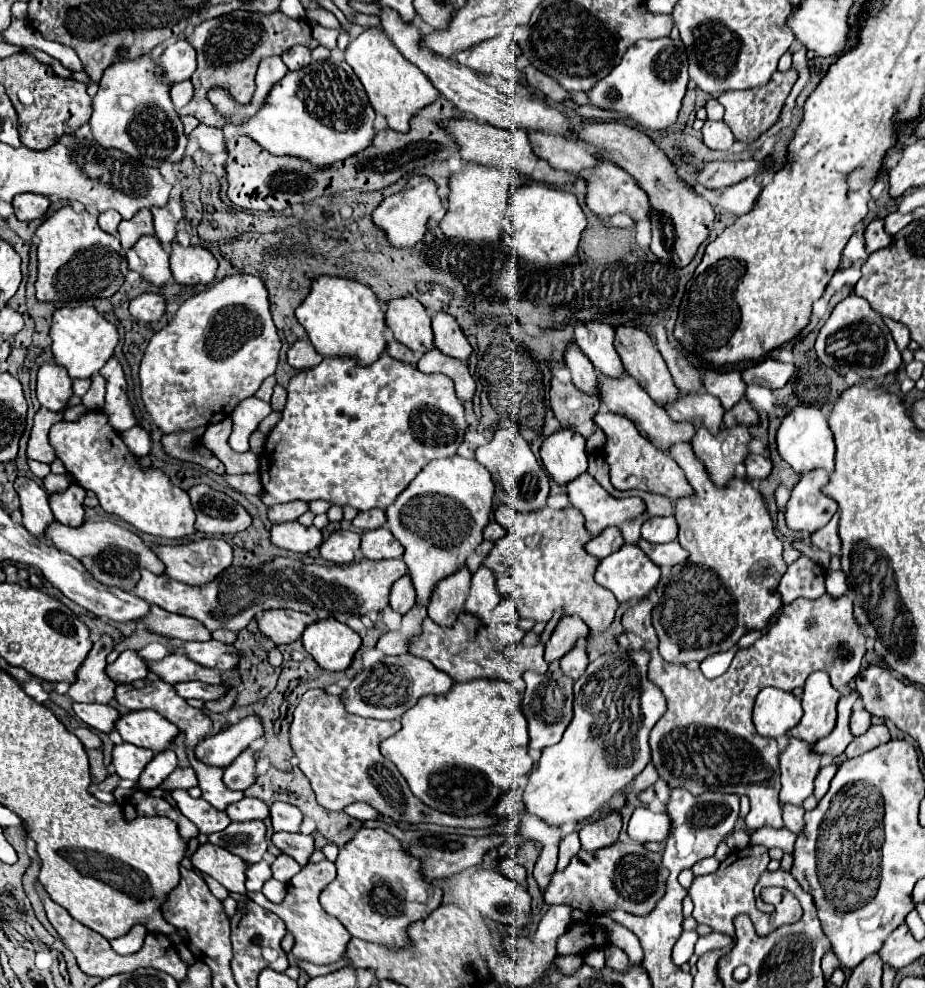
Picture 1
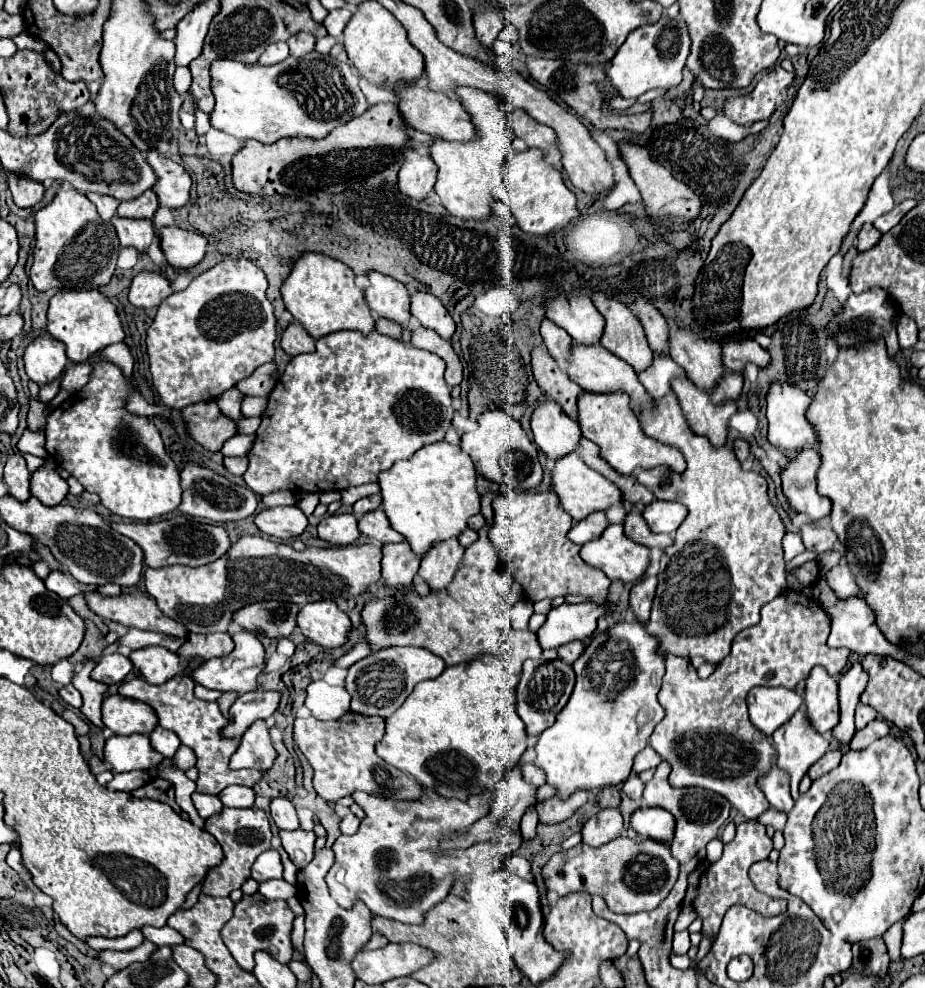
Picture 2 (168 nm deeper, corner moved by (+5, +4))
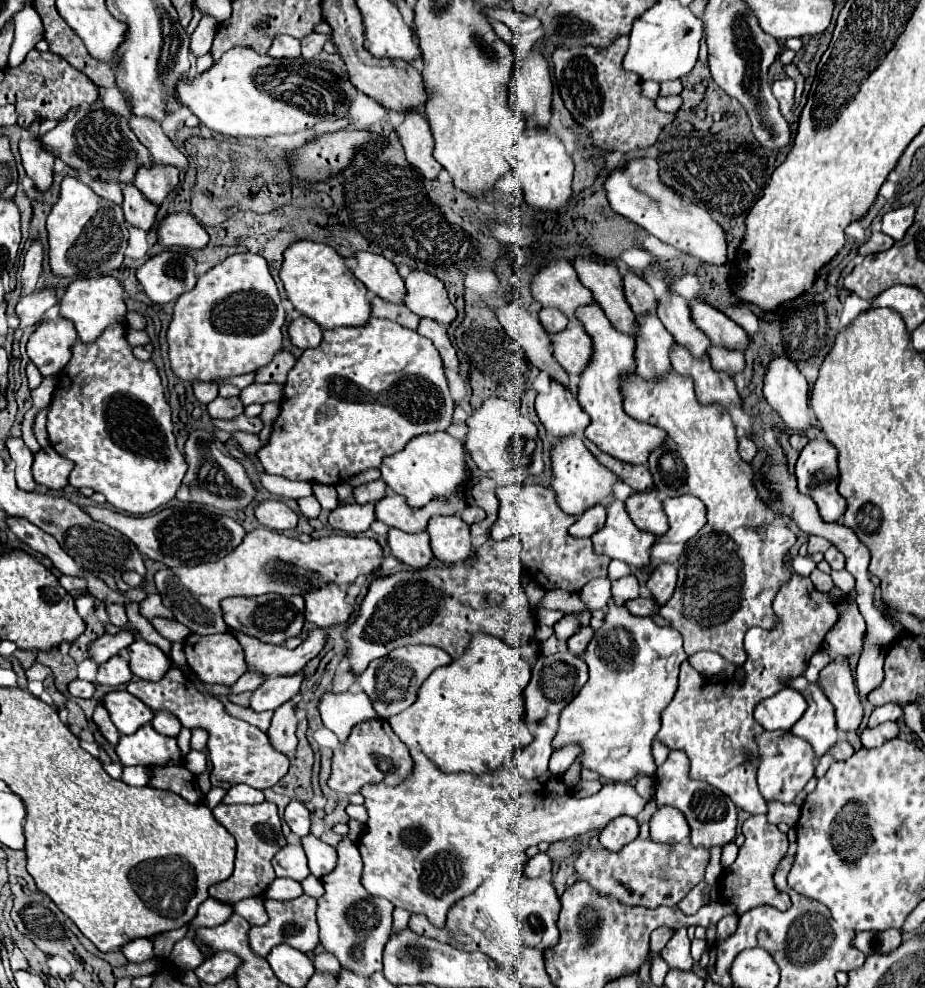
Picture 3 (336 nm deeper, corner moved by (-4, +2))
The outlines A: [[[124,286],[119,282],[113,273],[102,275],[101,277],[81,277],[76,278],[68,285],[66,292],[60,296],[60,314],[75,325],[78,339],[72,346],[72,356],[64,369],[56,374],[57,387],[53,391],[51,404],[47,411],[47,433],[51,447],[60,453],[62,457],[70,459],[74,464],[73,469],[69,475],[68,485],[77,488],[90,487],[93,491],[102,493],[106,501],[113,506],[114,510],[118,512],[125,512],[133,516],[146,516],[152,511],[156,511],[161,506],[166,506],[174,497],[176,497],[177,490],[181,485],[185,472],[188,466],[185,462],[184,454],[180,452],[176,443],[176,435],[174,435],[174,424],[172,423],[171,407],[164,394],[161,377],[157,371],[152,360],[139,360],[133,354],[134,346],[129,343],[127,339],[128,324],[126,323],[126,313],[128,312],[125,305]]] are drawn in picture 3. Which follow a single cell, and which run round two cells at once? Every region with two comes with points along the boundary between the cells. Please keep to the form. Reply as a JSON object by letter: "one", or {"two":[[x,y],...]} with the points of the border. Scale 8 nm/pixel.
{"A":{"two":[[125,322],[111,324],[91,343],[86,343],[78,338]]}}

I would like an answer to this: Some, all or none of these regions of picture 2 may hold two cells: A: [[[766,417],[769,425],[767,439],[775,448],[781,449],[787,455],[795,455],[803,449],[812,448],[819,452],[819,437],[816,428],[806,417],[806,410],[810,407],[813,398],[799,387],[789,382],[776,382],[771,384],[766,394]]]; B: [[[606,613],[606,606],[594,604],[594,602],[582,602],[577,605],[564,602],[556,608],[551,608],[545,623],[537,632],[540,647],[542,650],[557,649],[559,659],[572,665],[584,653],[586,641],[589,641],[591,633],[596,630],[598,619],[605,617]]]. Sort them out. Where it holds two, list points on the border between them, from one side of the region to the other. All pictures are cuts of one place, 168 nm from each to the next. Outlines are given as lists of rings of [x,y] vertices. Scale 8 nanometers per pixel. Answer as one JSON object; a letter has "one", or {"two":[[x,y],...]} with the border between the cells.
{"A":"one","B":{"two":[[585,642],[578,639],[571,640],[557,649]]}}

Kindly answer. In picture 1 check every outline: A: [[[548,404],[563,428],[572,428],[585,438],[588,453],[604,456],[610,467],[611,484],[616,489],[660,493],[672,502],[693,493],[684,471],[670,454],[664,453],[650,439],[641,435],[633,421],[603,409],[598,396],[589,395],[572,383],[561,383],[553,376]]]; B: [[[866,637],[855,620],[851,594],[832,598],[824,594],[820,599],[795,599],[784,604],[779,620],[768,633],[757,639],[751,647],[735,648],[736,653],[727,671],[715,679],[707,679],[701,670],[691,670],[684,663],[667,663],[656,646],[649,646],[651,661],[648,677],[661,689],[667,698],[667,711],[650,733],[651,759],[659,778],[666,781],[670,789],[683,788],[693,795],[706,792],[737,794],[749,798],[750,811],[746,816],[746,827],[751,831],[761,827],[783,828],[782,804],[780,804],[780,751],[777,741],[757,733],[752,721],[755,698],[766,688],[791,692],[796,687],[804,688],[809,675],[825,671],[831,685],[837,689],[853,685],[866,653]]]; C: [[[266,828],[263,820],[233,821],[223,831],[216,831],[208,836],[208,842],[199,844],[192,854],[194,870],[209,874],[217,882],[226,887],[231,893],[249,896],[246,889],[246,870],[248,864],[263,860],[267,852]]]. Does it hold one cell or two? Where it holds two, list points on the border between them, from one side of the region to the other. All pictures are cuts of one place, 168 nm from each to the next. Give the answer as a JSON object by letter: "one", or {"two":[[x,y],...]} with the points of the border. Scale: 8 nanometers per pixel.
{"A":{"two":[[601,407],[592,417],[592,421],[604,434],[603,454]]},"B":"one","C":{"two":[[207,842],[224,847],[247,864]]}}

